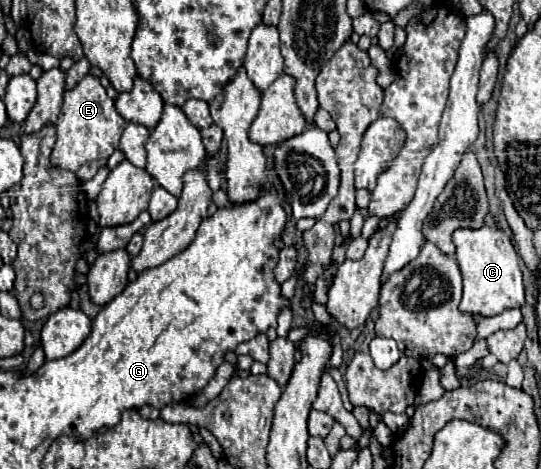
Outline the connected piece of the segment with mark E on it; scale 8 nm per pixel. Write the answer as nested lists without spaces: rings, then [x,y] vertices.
[[[84,76],[72,90],[64,92],[62,112],[56,122],[56,146],[52,150],[52,164],[60,170],[74,172],[82,182],[90,180],[100,166],[108,162],[120,144],[120,136],[128,122],[116,112],[114,100],[108,98],[98,76]]]

